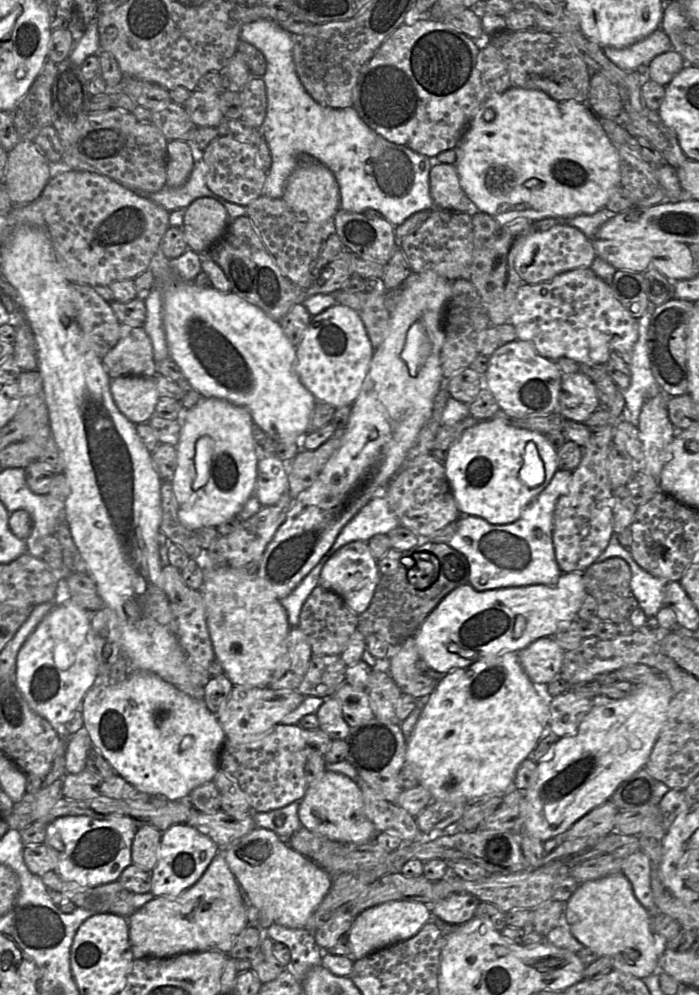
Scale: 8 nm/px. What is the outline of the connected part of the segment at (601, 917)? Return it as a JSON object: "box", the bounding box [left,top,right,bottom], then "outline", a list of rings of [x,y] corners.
{"box":[565,872,658,979],"outline":[[[622,872],[581,882],[565,903],[565,922],[572,935],[584,947],[590,948],[599,957],[606,956],[610,958],[613,970],[619,970],[638,979],[643,979],[651,975],[658,966],[651,918],[647,910],[636,899],[630,881]]]}

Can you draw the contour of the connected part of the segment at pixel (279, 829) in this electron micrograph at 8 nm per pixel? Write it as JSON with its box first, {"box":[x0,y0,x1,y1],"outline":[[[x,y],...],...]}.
{"box":[252,801,303,839],"outline":[[[294,801],[268,812],[252,811],[252,816],[257,827],[269,829],[282,839],[288,839],[303,826],[298,816],[299,803]]]}

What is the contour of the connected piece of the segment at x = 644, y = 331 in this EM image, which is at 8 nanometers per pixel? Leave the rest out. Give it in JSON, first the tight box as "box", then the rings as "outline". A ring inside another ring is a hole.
{"box":[624,303,662,427],"outline":[[[649,303],[638,324],[638,339],[630,358],[631,383],[624,392],[625,406],[629,410],[630,422],[636,427],[644,403],[662,390],[654,378],[648,356],[648,329],[652,314],[658,305]]]}

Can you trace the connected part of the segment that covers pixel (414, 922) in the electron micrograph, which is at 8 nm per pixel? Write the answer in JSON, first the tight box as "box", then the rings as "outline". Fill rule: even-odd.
{"box":[346,900,431,961],"outline":[[[400,900],[382,903],[364,910],[355,918],[349,930],[351,954],[346,957],[355,961],[376,950],[413,937],[431,920],[430,906],[421,902]]]}

